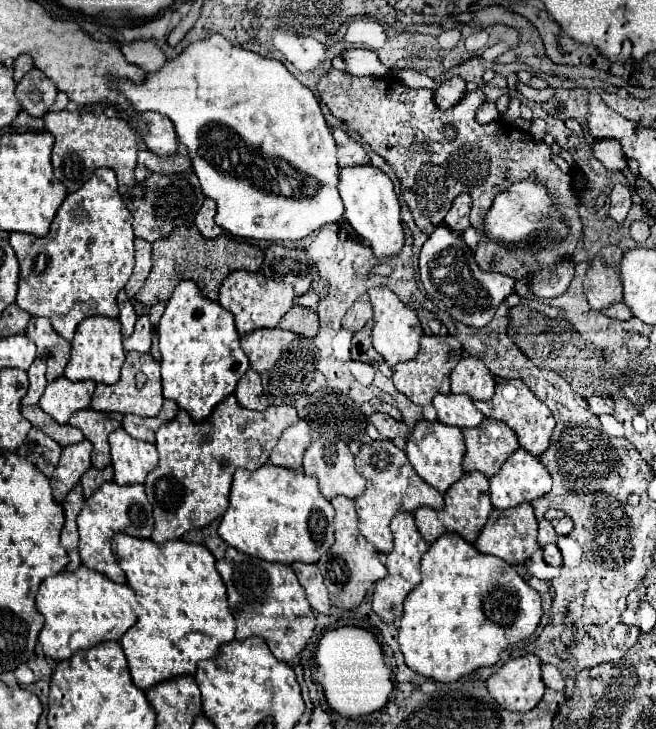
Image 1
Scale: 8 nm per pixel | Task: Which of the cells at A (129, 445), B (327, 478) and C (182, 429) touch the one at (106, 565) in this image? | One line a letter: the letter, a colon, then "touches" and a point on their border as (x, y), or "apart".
A: touches (127, 484)
B: apart
C: touches (151, 510)

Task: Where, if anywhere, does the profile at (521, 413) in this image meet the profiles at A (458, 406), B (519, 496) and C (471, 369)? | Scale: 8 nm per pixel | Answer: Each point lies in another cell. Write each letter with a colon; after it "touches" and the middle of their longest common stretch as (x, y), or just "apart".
A: touches (479, 409)
B: touches (528, 452)
C: touches (490, 398)

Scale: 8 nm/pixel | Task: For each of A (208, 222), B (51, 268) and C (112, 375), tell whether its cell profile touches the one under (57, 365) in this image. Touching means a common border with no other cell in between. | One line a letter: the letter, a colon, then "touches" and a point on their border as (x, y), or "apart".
A: apart
B: touches (52, 327)
C: touches (69, 358)

